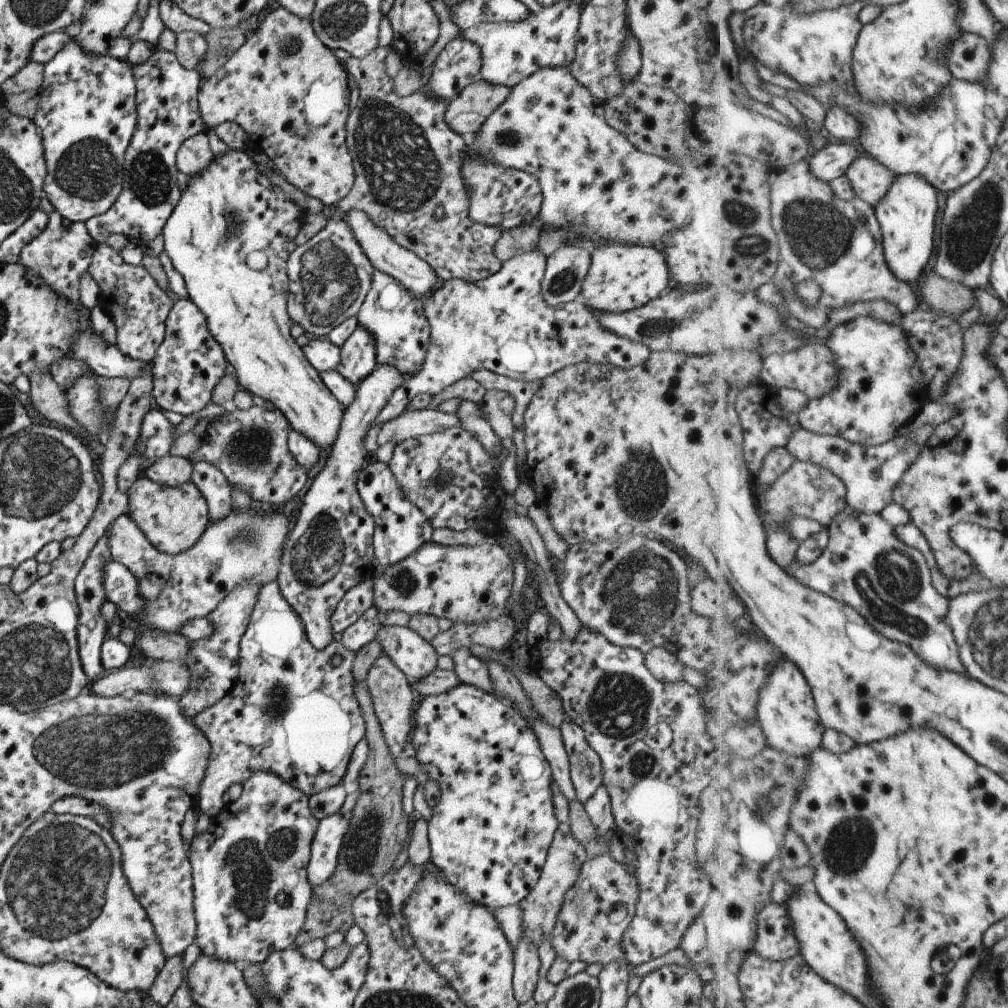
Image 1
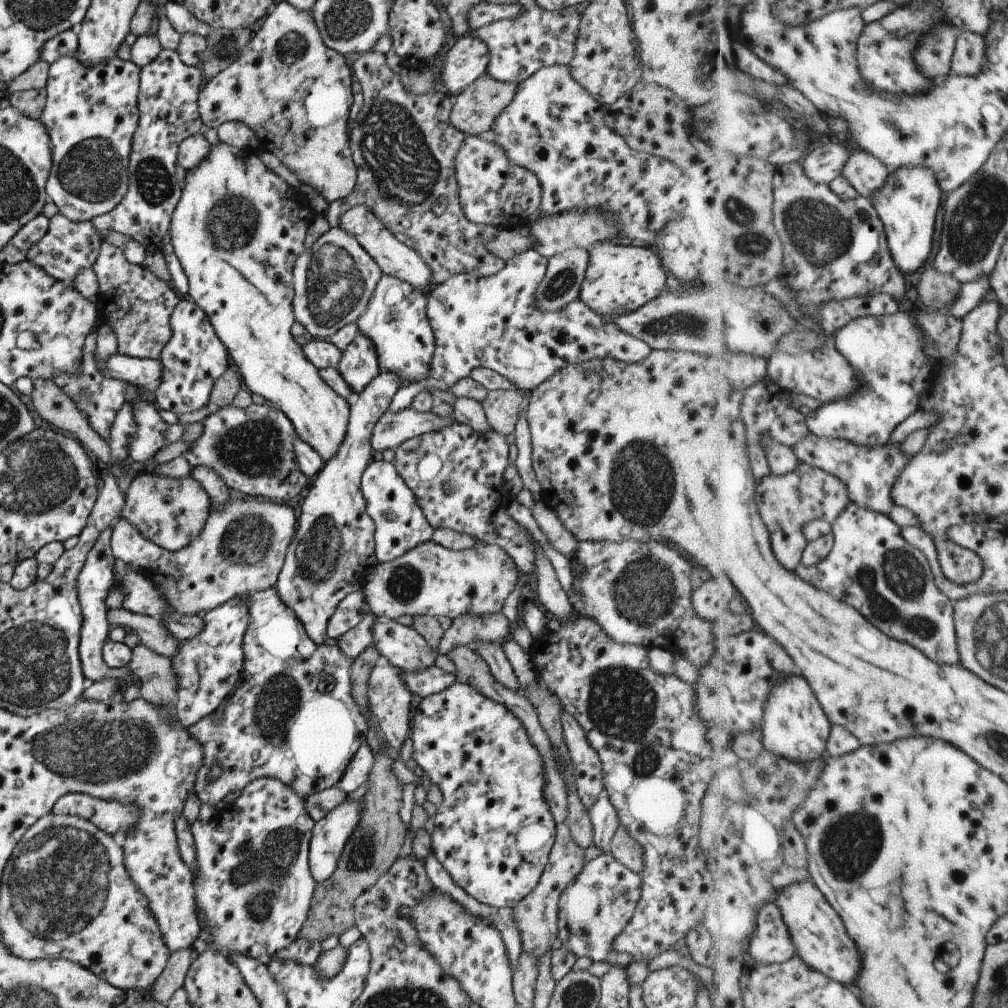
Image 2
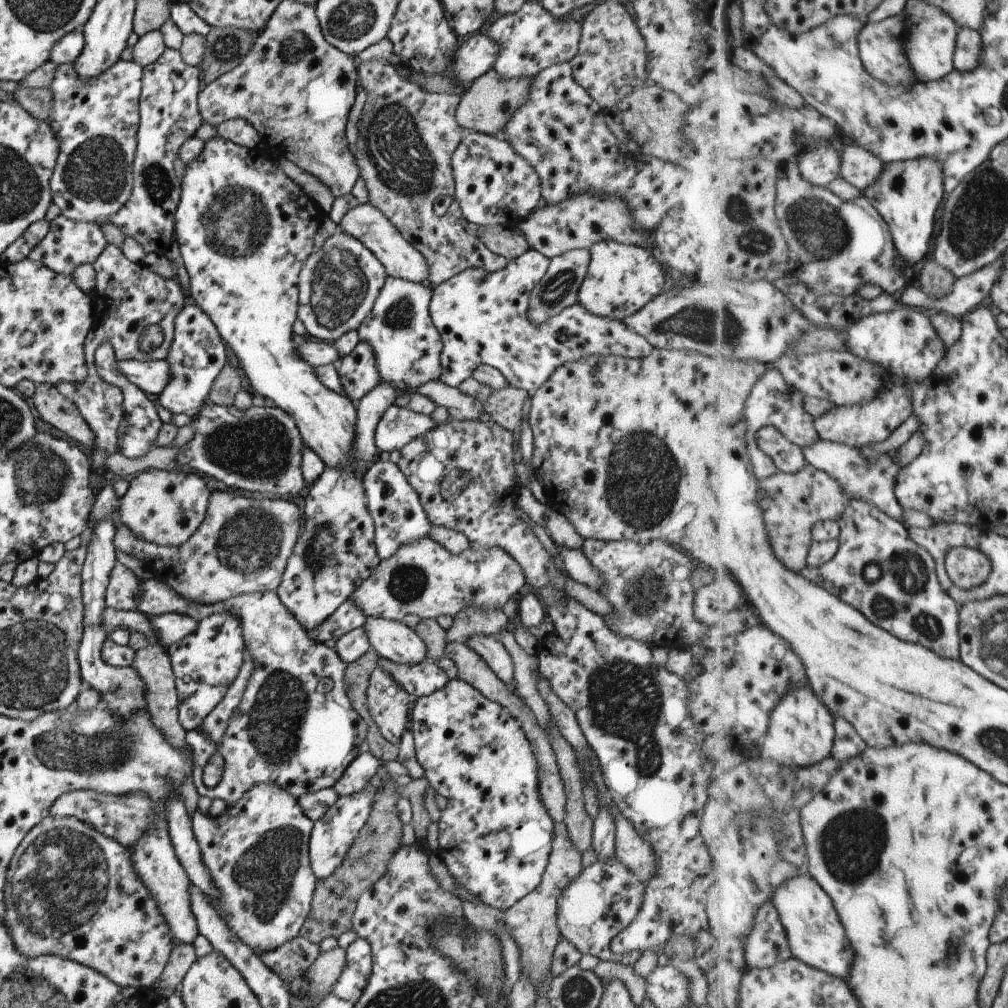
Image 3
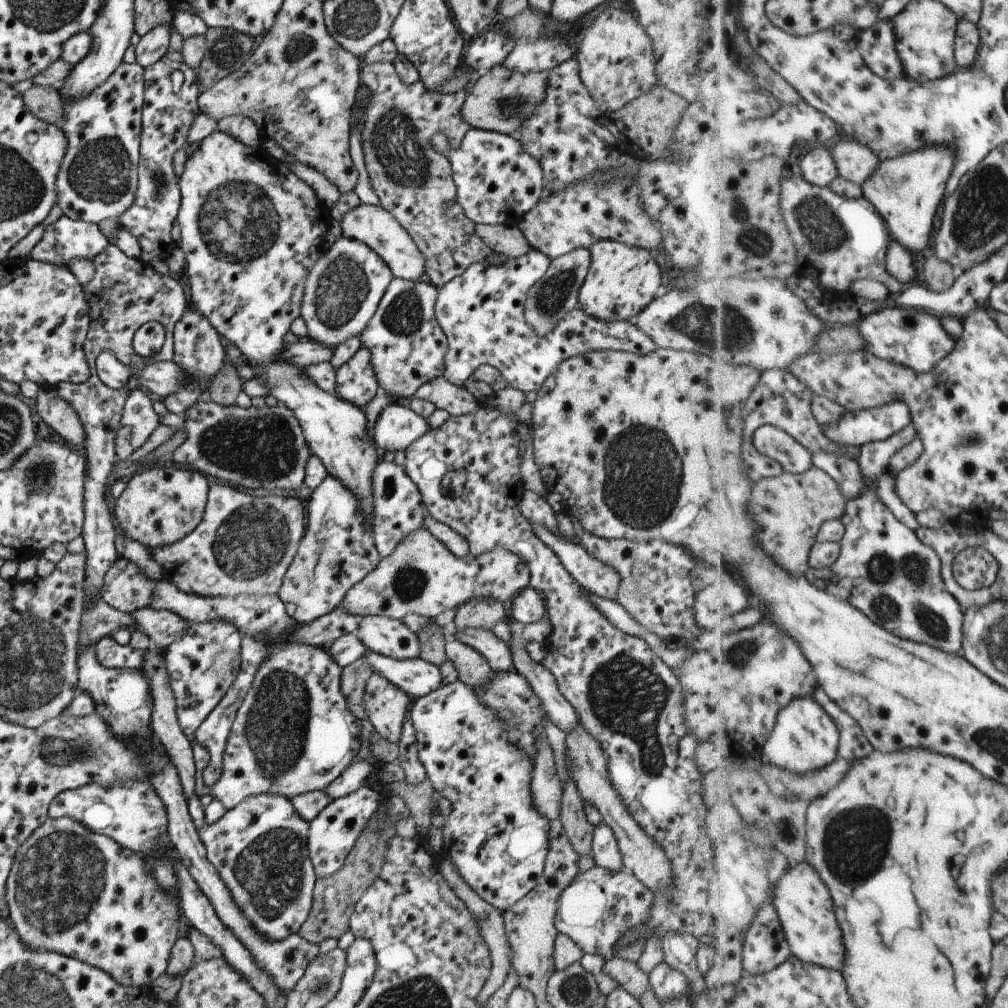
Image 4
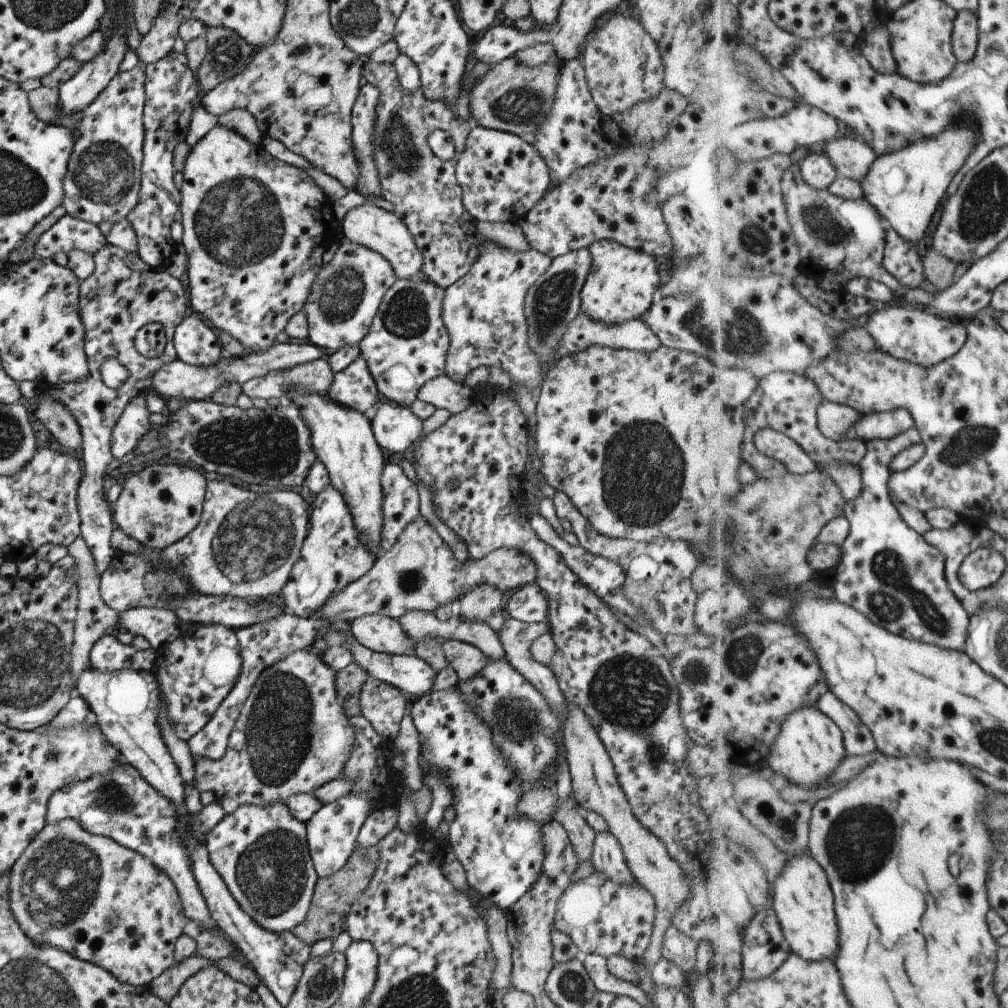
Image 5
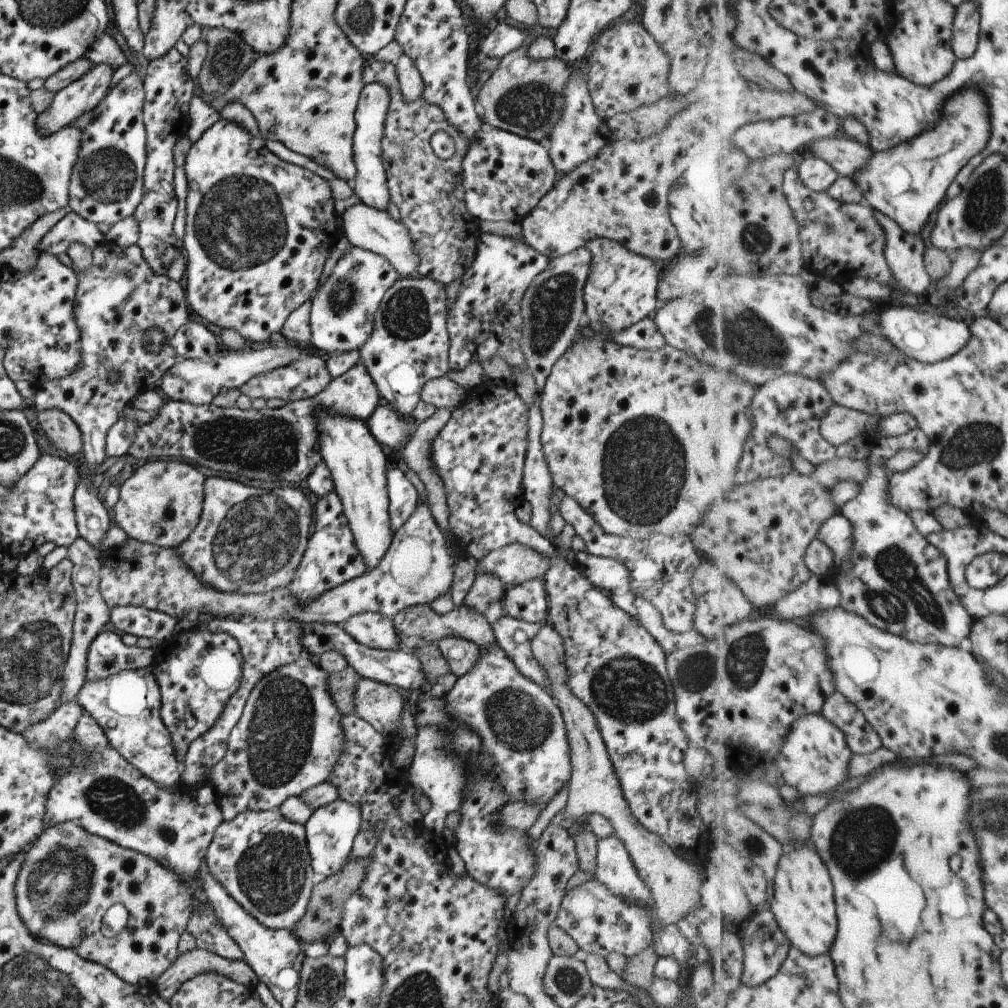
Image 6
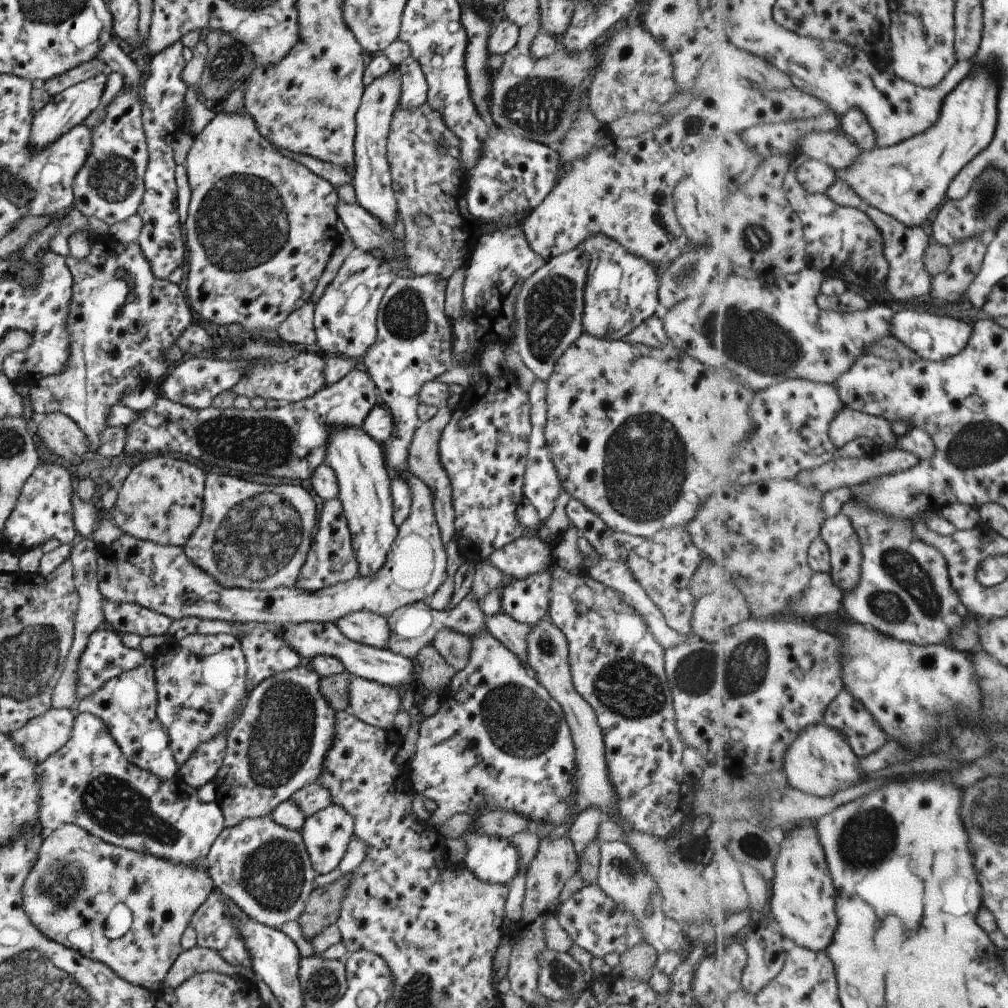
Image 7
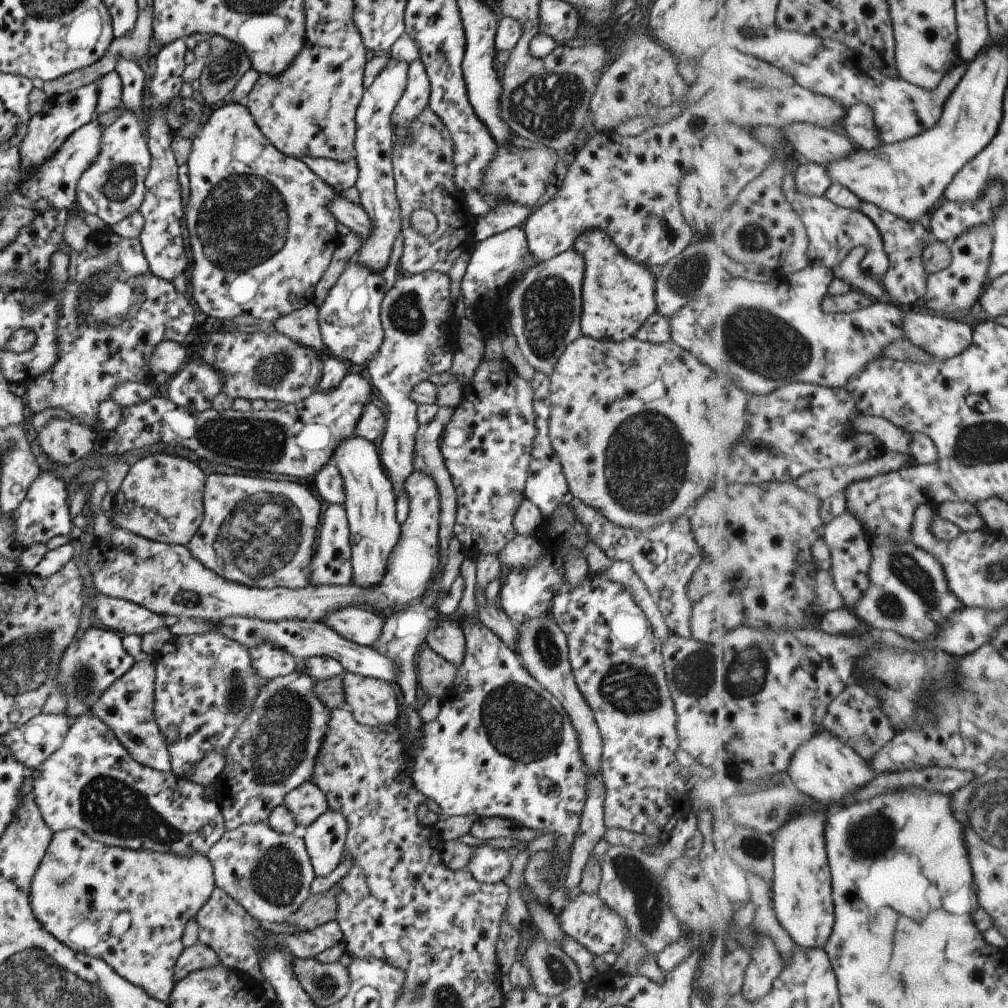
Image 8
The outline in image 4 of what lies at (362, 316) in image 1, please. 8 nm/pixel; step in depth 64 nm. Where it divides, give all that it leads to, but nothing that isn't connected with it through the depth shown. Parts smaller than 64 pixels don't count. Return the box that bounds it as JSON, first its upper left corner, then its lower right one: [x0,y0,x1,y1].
[358,277,447,403]

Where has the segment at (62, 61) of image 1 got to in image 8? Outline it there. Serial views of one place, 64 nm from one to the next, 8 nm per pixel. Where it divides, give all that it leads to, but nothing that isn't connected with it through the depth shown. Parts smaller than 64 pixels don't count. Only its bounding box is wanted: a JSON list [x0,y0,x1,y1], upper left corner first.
[74,102,150,227]

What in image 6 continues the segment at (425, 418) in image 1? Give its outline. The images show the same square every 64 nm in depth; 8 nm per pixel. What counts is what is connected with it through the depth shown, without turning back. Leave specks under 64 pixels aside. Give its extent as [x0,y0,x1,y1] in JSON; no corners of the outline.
[364,402,416,450]

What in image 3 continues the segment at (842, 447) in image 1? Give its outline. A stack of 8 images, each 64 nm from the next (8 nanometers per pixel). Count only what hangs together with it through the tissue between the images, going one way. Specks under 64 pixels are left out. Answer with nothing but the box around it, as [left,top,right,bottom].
[803,439,905,520]

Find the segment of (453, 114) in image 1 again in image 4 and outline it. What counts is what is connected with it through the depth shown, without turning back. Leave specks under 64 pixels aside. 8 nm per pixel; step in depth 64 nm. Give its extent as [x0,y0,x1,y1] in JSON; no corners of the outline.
[460,63,548,136]

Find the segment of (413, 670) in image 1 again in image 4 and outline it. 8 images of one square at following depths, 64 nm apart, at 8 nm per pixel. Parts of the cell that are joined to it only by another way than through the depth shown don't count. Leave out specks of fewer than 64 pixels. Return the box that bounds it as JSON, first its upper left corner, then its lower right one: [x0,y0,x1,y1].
[355,616,420,659]

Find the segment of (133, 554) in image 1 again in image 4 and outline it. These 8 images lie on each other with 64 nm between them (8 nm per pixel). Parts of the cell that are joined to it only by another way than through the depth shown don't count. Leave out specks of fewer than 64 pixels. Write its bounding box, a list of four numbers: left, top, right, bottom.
[151,483,305,597]

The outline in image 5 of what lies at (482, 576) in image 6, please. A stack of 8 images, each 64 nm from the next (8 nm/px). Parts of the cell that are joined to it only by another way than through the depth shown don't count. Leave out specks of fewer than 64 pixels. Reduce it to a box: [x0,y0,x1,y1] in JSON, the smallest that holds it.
[455,584,505,621]

